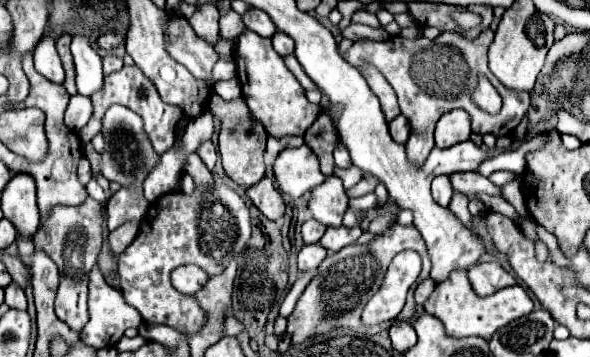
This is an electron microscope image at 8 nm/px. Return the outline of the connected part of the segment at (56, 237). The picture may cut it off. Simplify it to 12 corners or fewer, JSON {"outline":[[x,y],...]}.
{"outline":[[101,204],[59,206],[33,236],[59,266],[57,316],[89,320],[89,272],[101,250]]}

